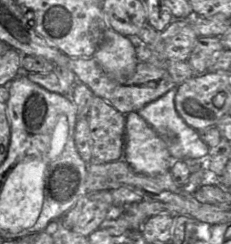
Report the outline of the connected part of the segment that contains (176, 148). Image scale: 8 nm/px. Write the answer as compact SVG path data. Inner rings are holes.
M177 87L148 103L137 113L165 142L174 160L205 160L209 146L204 143L194 128L178 115L174 97Z

